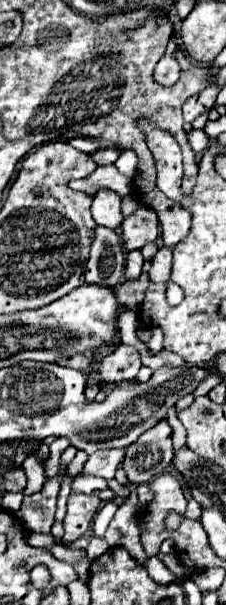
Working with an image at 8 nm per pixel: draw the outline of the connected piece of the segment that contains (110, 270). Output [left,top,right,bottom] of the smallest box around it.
[86,226,126,286]

